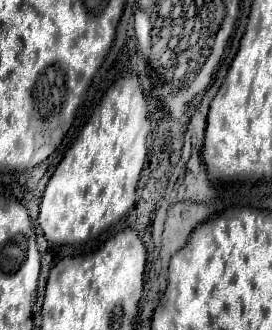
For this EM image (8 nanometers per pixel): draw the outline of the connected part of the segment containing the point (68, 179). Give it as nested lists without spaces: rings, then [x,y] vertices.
[[[125,74],[105,90],[47,182],[39,206],[39,226],[49,242],[83,244],[133,208],[135,188],[147,156],[147,134],[149,110],[139,78]]]

